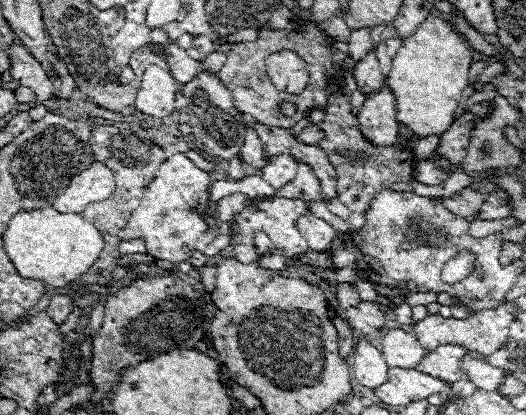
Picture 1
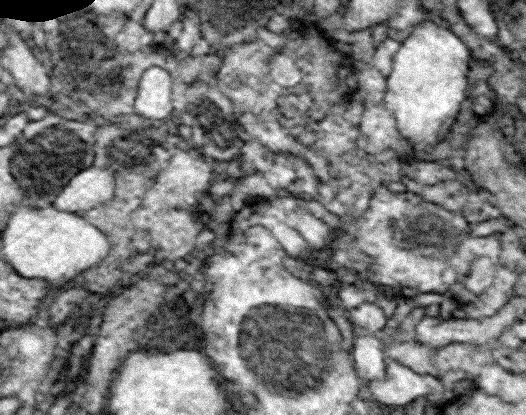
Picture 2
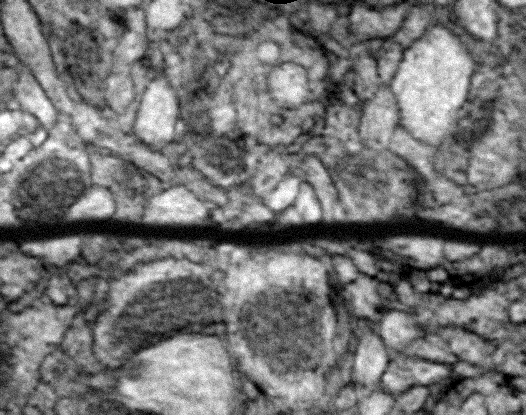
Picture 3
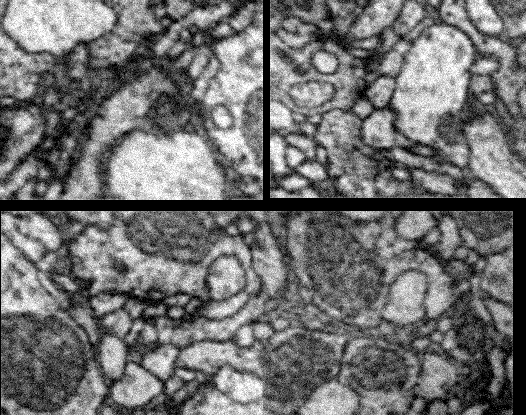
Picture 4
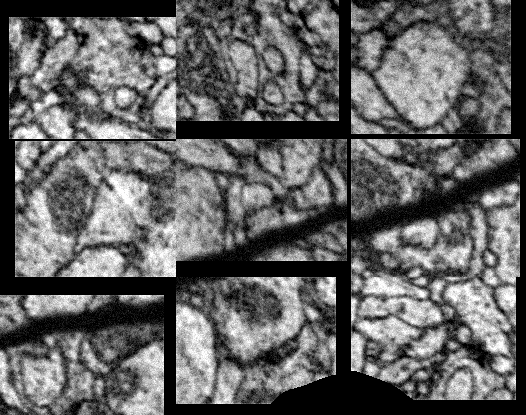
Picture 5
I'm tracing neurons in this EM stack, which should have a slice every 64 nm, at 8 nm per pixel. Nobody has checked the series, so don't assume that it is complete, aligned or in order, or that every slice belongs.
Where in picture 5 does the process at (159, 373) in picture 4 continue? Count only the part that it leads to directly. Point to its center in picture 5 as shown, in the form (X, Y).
(371, 307)

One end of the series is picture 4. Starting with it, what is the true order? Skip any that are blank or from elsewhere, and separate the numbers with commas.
4, 2, 1, 3, 5

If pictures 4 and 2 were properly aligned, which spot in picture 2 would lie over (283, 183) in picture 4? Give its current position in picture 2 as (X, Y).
(274, 201)

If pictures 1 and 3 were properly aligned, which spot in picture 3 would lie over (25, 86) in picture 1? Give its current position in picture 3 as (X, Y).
(24, 108)

